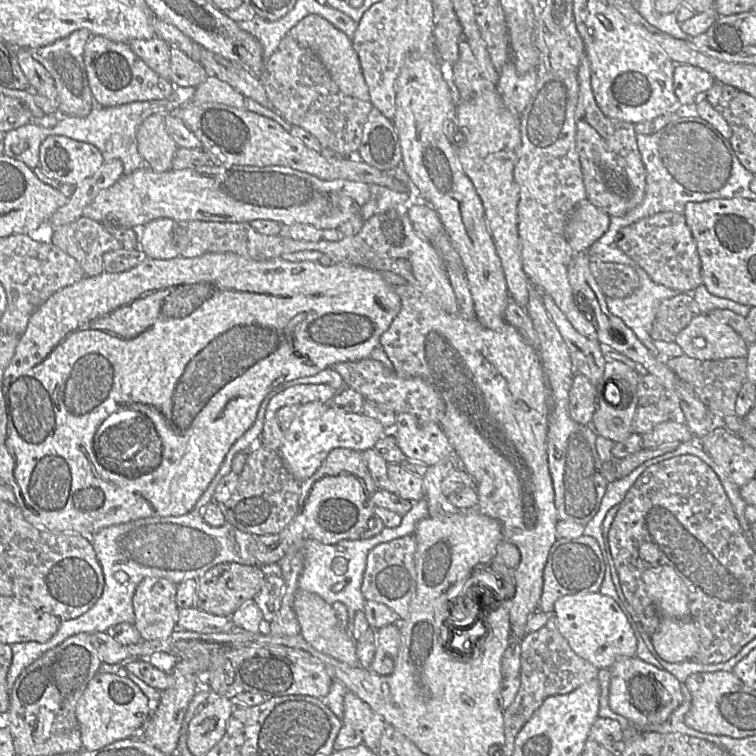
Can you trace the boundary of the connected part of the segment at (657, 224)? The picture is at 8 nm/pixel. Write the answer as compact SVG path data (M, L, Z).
M659 212L643 218L623 228L616 245L659 285L691 294L703 283L696 242L683 213Z

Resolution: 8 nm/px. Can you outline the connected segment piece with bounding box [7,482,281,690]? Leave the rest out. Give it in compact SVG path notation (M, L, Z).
M218 483L205 490L194 508L184 515L136 519L102 528L92 535L92 546L105 581L100 598L81 616L61 621L57 632L47 642L11 644L12 661L7 673L8 689L11 690L17 677L26 667L68 637L79 633L110 632L113 626L122 622L134 624L132 599L136 587L145 578L165 578L178 585L188 579L197 580L210 568L225 562L259 566L265 574L281 576L279 563L259 565L250 552L250 543L260 535L243 532L228 522L214 527L204 521L201 509L214 501L213 493Z

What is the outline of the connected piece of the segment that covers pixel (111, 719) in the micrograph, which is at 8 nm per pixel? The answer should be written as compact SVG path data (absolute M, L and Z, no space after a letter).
M96 673L78 700L75 711L83 750L99 750L115 741L139 735L151 712L147 696L124 673Z

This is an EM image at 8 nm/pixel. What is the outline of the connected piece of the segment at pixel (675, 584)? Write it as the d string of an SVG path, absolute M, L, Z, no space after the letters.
M660 565L645 570L642 580L660 614L659 626L652 635L652 644L657 654L669 663L693 660L699 646L699 635L690 615L687 591L680 577L670 566Z

